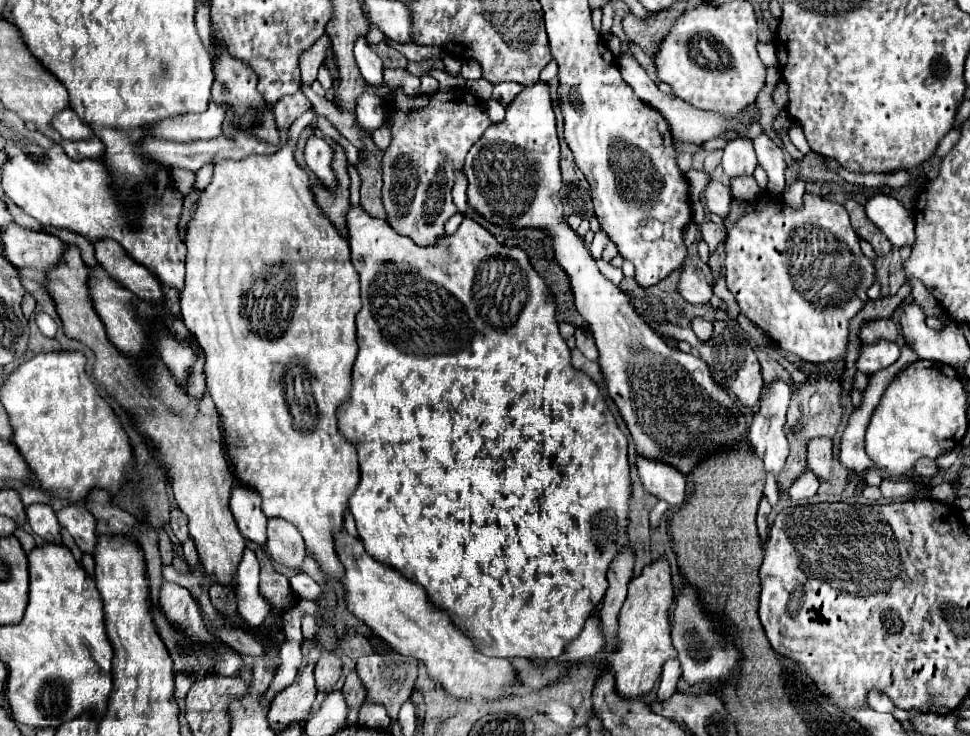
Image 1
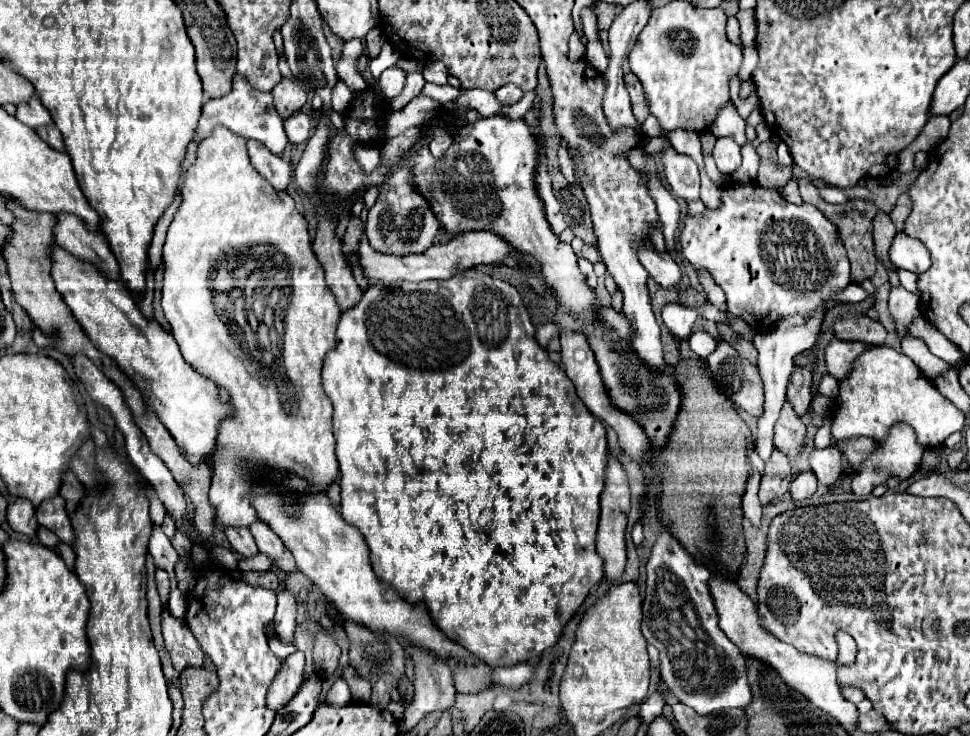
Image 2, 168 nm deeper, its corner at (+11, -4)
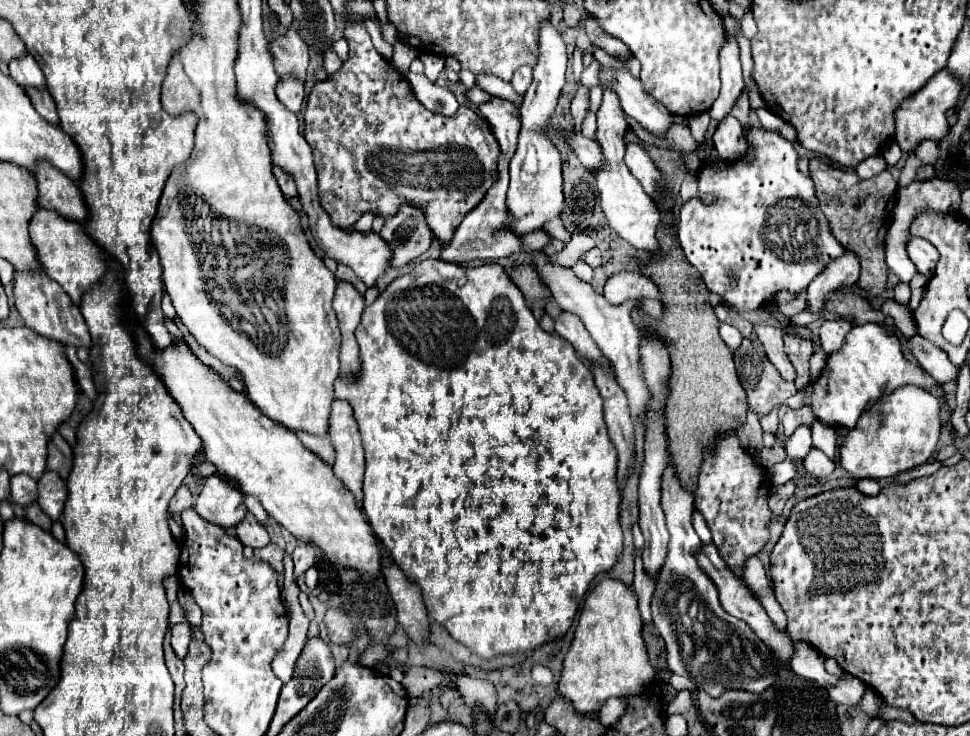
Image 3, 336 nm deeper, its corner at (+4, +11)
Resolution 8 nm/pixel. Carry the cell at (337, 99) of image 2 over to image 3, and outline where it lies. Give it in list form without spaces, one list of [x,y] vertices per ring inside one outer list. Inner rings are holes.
[[[326,47],[326,49],[324,49],[324,69],[328,71],[328,77],[332,77],[340,67],[342,67],[340,57],[334,53],[332,47]]]

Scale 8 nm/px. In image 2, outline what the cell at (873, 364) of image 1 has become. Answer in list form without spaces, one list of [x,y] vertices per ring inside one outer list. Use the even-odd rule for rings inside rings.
[[[833,340],[827,350],[825,350],[825,360],[827,360],[827,370],[831,376],[843,380],[849,376],[853,370],[853,362],[869,350],[867,342],[843,342],[843,340]]]

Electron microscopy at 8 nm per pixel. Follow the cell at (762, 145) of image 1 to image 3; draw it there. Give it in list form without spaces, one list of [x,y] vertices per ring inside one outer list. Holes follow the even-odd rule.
[[[726,37],[726,41],[720,47],[720,79],[722,79],[722,91],[720,97],[710,107],[712,119],[722,119],[728,115],[730,107],[736,103],[738,95],[744,89],[742,79],[742,67],[740,67],[740,47],[738,41],[732,37]]]

